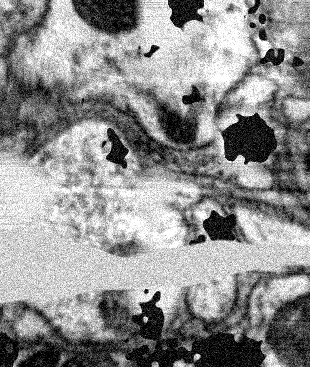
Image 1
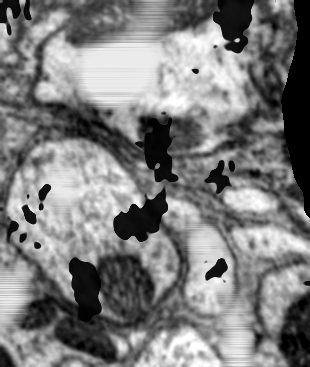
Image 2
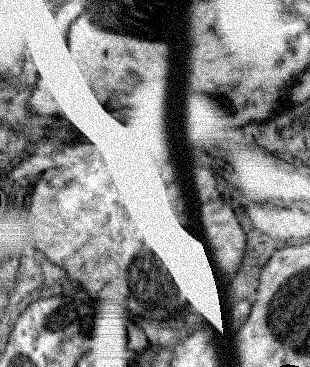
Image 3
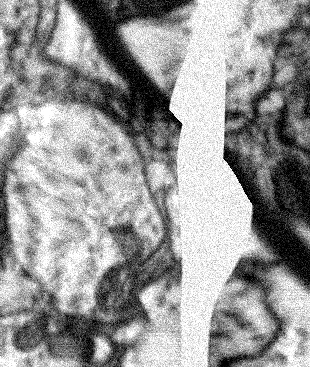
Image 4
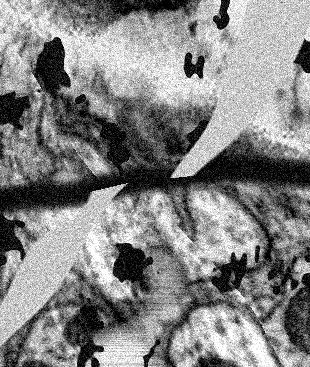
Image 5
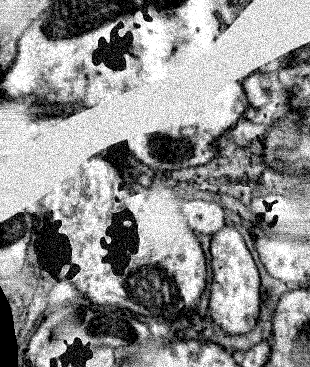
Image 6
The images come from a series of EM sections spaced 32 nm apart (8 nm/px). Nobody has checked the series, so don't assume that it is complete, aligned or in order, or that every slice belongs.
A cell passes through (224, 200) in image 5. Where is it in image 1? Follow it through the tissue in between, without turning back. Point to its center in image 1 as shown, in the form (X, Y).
(212, 293)

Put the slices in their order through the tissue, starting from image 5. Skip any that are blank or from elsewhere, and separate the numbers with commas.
5, 4, 3, 2, 6, 1

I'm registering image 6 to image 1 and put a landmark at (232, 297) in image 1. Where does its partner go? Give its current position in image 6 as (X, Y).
(257, 310)

